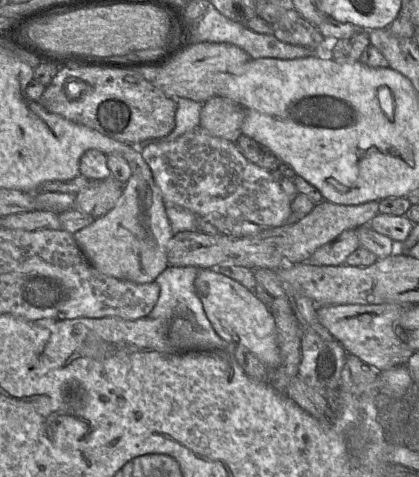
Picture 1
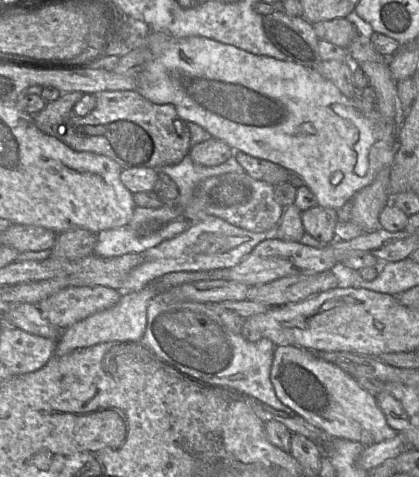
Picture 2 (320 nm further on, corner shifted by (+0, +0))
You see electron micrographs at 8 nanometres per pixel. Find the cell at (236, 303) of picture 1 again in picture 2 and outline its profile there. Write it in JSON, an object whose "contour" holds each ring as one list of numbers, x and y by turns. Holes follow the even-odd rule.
{"contour":[[293,345,275,346,270,380,278,399,294,413,333,438,360,442,367,447,396,436,398,432,387,424,385,415,378,407,375,396,360,387,354,378,337,365,317,357,316,354,317,352]]}

